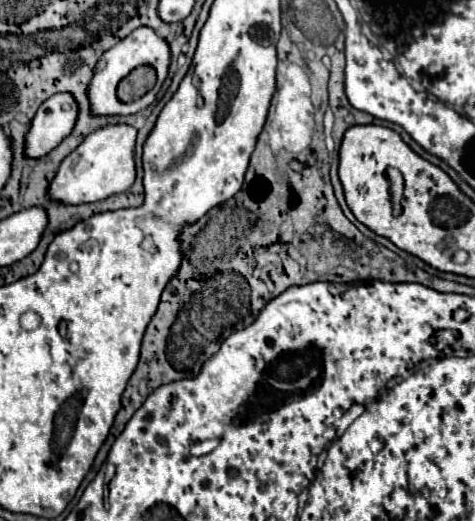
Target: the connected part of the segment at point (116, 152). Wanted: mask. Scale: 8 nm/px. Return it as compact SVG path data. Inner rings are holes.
M109 125L87 135L83 143L61 161L47 189L49 199L61 201L63 205L83 205L107 199L129 189L135 181L135 135L137 131L129 125Z

